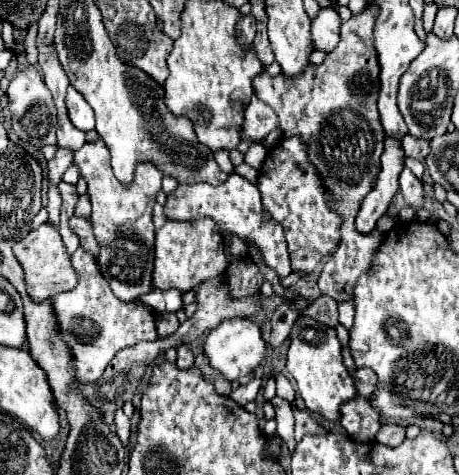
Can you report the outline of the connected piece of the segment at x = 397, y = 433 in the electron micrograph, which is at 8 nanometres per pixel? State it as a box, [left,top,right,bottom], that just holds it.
[375,423,405,447]

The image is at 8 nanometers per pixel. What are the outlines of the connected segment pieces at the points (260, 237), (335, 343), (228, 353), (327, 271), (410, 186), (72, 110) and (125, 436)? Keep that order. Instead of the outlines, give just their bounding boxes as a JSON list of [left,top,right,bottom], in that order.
[[165,173,291,277],[287,317,357,421],[203,319,265,381],[319,223,383,301],[399,167,423,211],[65,87,95,131],[115,409,129,443]]

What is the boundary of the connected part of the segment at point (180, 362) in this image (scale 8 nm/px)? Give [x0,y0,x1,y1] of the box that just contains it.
[177,345,193,369]

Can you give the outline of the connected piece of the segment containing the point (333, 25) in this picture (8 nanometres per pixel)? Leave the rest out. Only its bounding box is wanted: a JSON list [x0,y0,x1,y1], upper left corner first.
[311,9,341,53]

